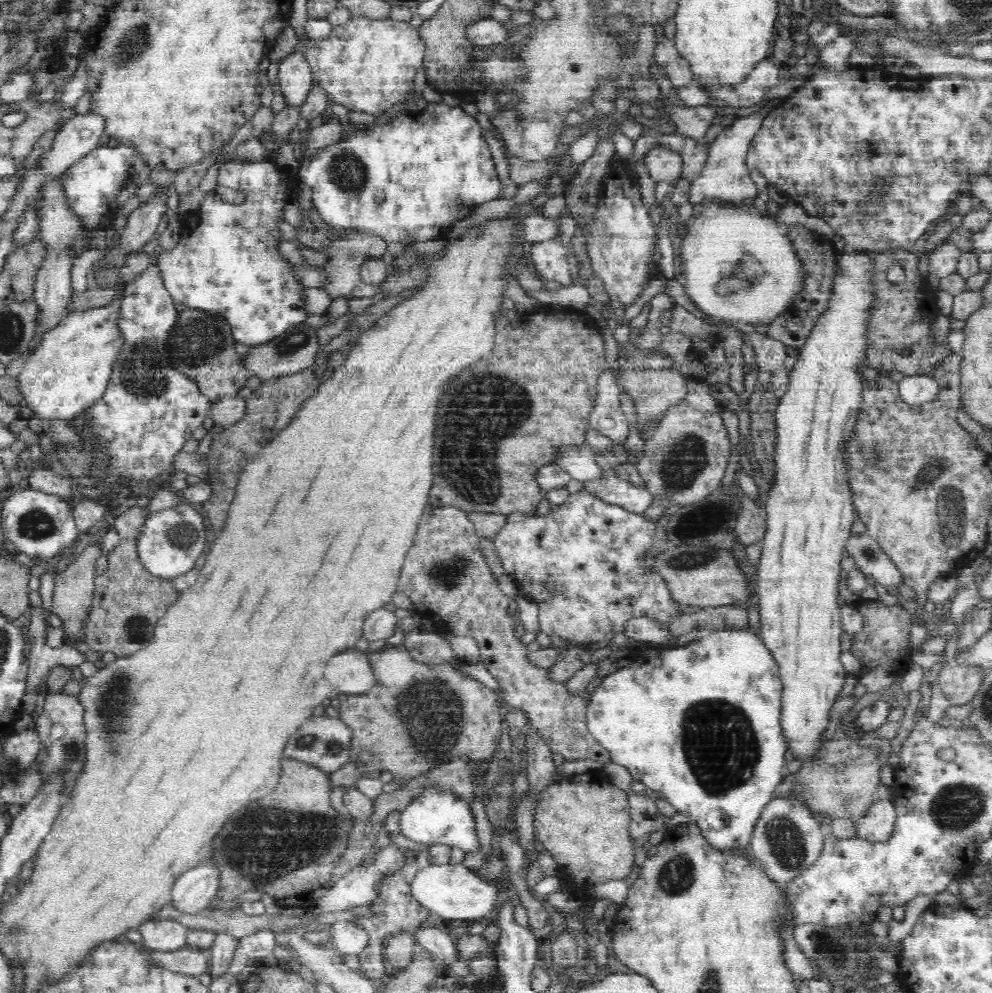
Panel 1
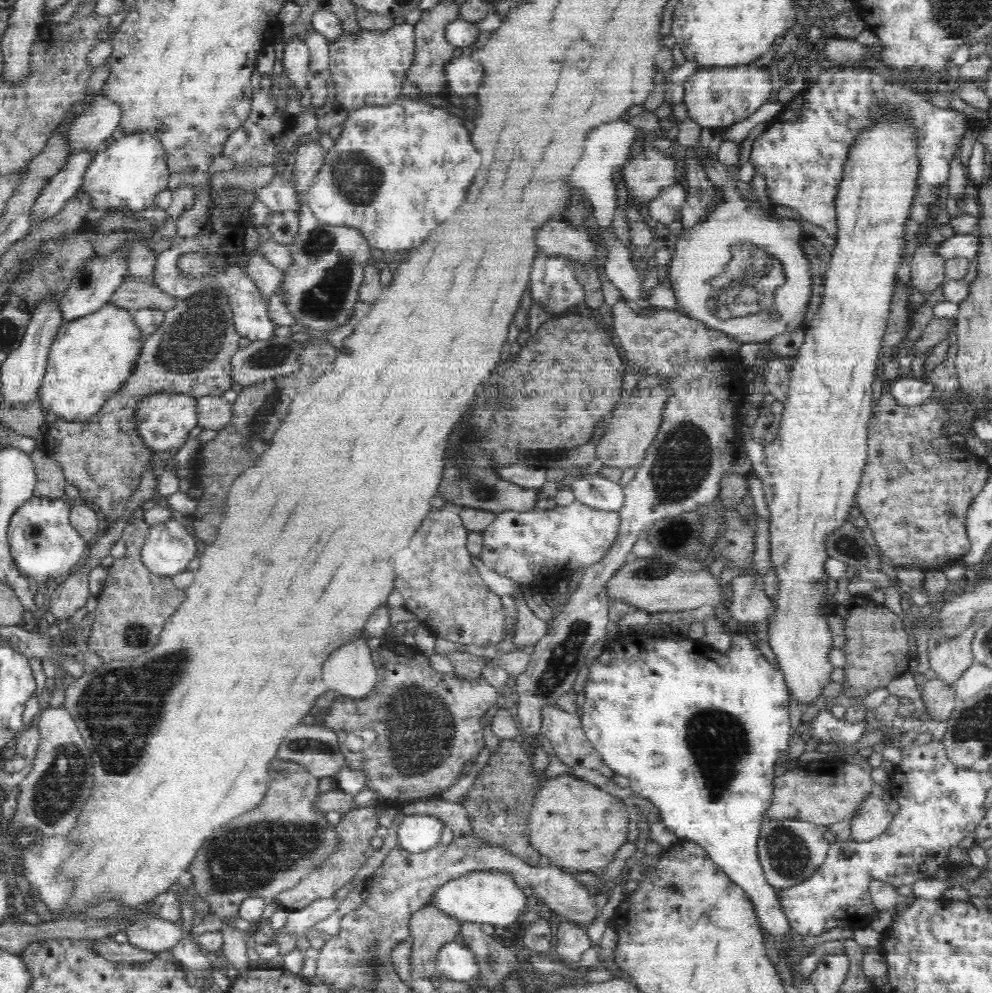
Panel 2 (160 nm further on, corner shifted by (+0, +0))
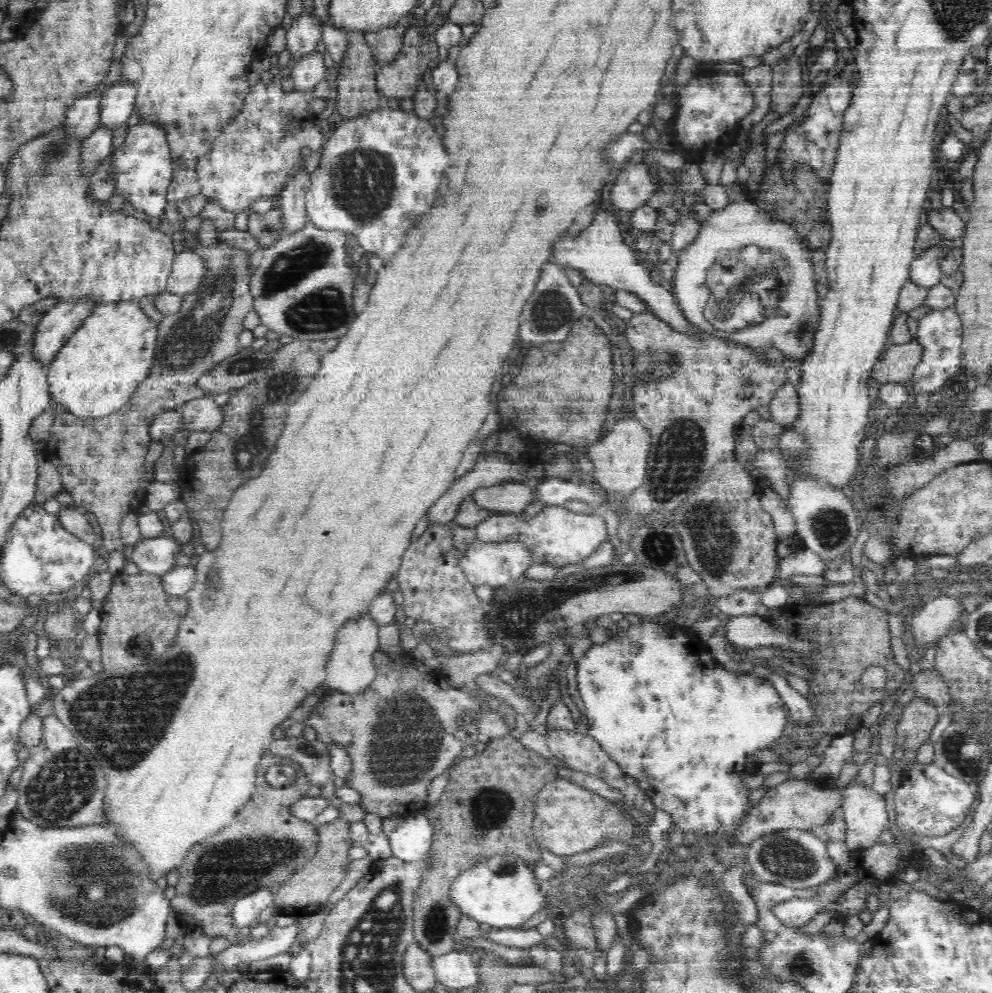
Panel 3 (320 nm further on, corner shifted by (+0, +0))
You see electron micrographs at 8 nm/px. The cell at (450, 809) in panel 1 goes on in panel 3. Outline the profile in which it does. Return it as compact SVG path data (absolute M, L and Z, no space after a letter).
M422 813L405 815L404 824L400 824L387 838L392 854L404 862L425 859L432 846L435 829L427 816Z

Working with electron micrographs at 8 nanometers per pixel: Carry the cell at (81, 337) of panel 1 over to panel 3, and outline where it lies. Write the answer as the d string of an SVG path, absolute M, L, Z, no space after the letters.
M119 301L96 305L92 314L72 333L53 357L48 368L48 382L52 405L63 404L67 412L81 419L96 419L112 414L128 402L140 382L148 377L156 356L158 321L152 321L136 301Z

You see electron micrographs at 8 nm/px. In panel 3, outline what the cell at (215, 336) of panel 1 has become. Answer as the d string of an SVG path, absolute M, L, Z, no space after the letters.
M196 243L192 250L200 255L206 265L204 280L194 292L182 297L181 310L178 313L160 320L152 368L149 369L148 377L140 382L136 392L128 398L130 402L98 420L81 419L70 412L55 415L48 442L44 445L45 455L53 454L51 456L56 457L55 463L61 475L63 490L67 490L72 496L73 506L84 512L92 512L96 516L102 530L103 548L107 550L108 555L123 547L120 525L126 514L136 513L140 506L145 504L148 485L151 483L146 475L146 455L152 440L149 427L153 417L164 410L178 409L189 400L208 395L198 385L200 376L206 375L211 368L244 348L238 341L238 336L244 330L242 320L255 303L249 289L252 253L230 244L226 246L218 243L209 247Z

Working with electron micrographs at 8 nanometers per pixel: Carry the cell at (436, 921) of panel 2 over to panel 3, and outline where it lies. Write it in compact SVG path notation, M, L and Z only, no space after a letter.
M509 734L491 739L488 746L473 757L456 757L447 769L450 780L444 788L443 795L436 801L437 805L425 814L435 829L432 846L427 852L427 856L433 856L433 861L422 874L413 906L416 943L433 957L448 954L457 947L454 934L457 933L456 929L463 912L452 903L449 892L453 881L460 873L472 868L472 865L481 858L494 855L514 855L522 858L530 867L542 860L539 845L532 832L532 816L536 806L534 802L540 790L557 779L556 768L547 758L533 750L528 750L520 744L519 739Z

